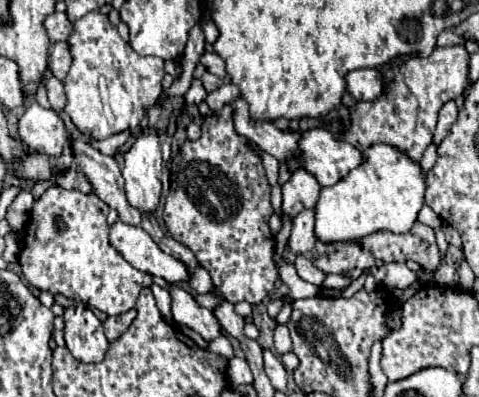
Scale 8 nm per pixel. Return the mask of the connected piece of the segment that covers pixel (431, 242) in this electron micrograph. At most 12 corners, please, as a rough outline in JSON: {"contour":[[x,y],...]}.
{"contour":[[419,221],[403,235],[359,239],[375,259],[411,259],[429,271],[441,263],[433,229]]}

